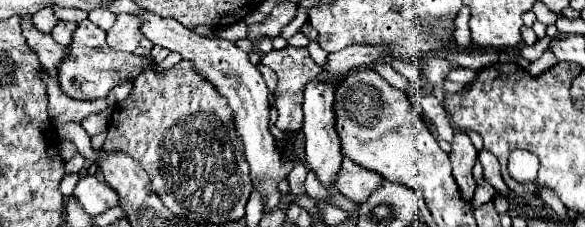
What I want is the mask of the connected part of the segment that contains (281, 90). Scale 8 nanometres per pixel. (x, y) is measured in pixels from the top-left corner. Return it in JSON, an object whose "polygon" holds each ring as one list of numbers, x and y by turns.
{"polygon":[[285,46,281,50,271,50,269,54,265,54,261,58,261,62,265,66,269,66,275,74,277,74,277,90,275,90,275,108,278,112,277,122,275,126,279,130,285,132,297,132,303,126,303,112,301,112,301,104,303,104,303,86,313,80,315,76,319,76,323,70,311,60,307,48,295,48,295,46]]}

